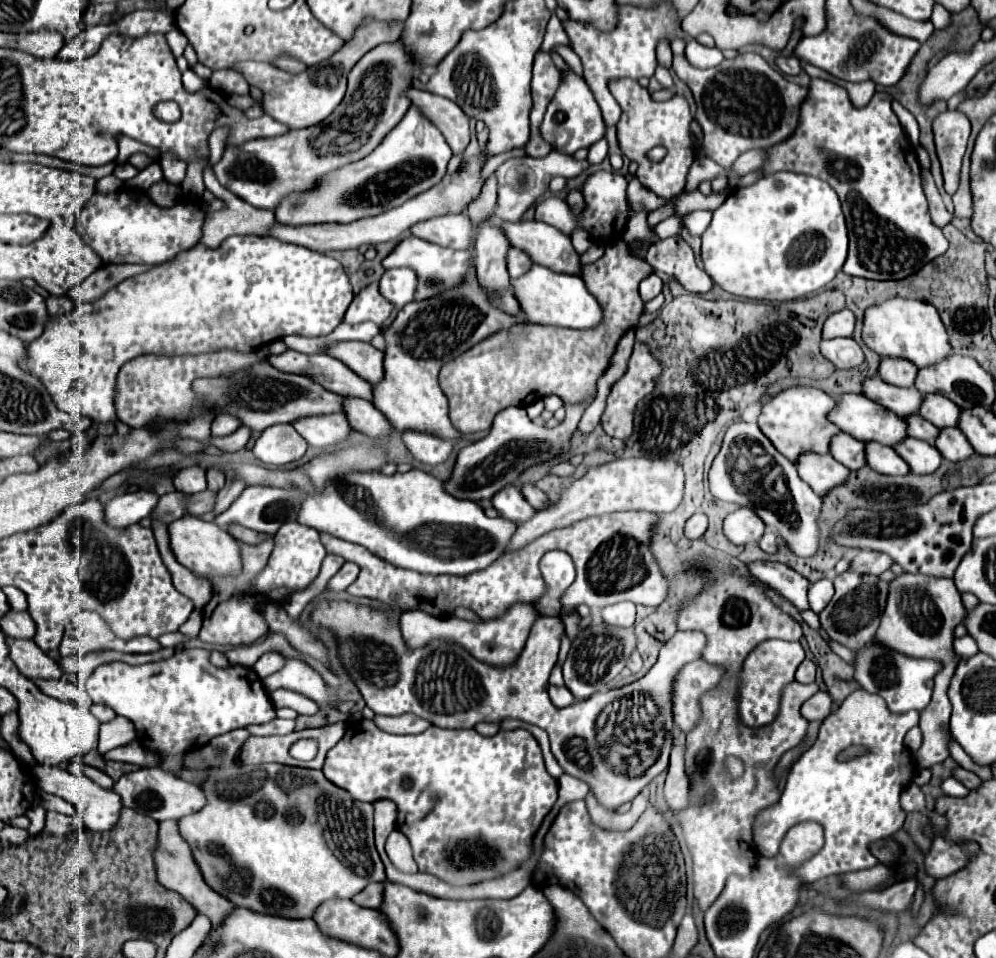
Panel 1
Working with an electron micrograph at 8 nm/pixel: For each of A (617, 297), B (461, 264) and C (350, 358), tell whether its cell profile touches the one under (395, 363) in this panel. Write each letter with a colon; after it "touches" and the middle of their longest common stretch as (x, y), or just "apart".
A: touches (455, 357)
B: touches (446, 289)
C: touches (383, 369)

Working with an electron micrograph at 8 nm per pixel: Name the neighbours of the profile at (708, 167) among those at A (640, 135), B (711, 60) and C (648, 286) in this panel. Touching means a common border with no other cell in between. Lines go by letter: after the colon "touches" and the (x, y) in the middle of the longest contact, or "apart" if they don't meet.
A: touches (686, 174)
B: apart
C: apart

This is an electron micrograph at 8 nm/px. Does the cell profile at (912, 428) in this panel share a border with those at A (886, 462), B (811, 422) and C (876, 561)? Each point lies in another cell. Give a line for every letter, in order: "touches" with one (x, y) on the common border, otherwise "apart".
A: apart
B: apart
C: apart

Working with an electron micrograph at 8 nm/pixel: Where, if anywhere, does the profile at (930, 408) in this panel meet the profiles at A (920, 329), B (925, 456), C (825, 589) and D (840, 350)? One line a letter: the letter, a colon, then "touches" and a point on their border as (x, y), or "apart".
A: apart
B: apart
C: apart
D: apart

